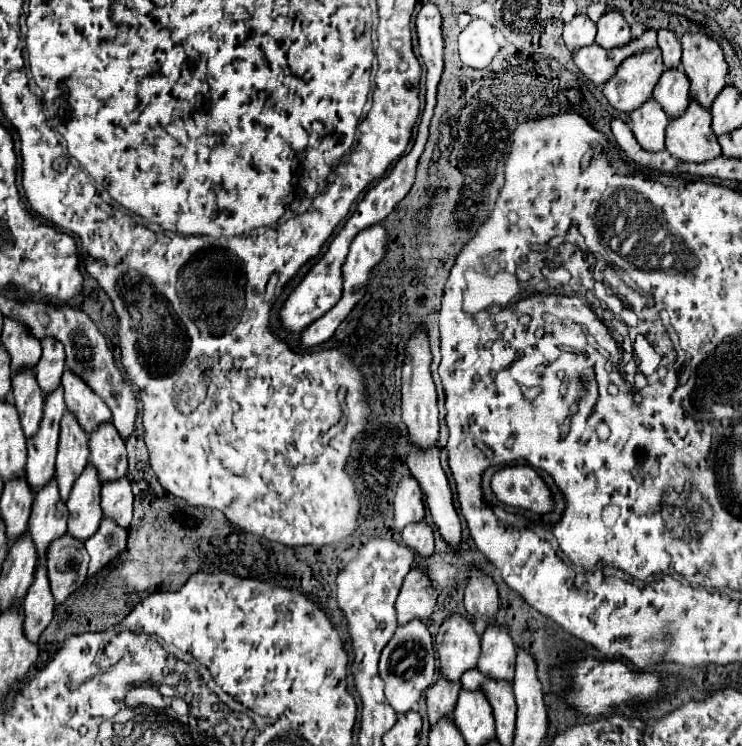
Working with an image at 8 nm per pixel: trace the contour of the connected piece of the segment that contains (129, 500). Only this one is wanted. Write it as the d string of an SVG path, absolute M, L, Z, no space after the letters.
M127 477L103 483L101 487L101 509L105 517L111 517L117 525L129 529L131 509L133 509L133 493Z

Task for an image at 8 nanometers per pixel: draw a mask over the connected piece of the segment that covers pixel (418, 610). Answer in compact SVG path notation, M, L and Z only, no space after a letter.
M411 569L403 581L403 587L395 603L397 623L405 625L413 619L427 621L433 613L435 603L437 603L437 593L431 587L429 577L421 569Z

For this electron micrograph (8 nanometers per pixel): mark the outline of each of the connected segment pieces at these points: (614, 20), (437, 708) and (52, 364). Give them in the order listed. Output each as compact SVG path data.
M609 11L597 21L597 45L601 45L603 49L617 49L617 45L627 45L627 41L631 41L629 25L619 11Z
M443 677L427 689L427 715L429 715L429 727L433 727L439 719L453 713L457 695L461 691L461 683L445 681Z
M47 337L41 345L43 345L43 353L35 367L35 375L43 395L49 395L61 385L61 377L65 371L65 353L63 353L63 345L51 337Z

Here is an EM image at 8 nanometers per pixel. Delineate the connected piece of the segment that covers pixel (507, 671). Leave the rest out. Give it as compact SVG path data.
M491 625L485 629L481 637L481 657L479 657L479 673L495 679L495 681L513 681L515 675L515 657L517 649L507 631Z

